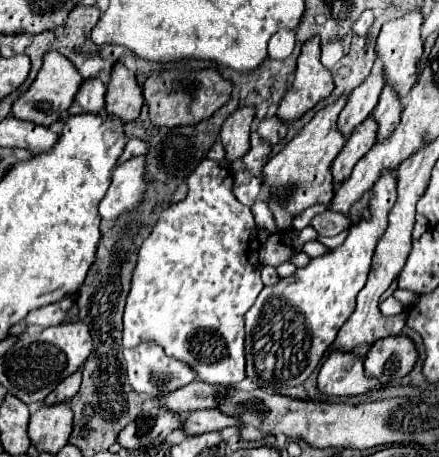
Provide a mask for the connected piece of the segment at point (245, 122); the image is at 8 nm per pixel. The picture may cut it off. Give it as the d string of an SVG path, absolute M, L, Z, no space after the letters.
M253 108L235 110L221 128L221 142L225 148L225 160L241 160L249 152L249 128L255 116Z

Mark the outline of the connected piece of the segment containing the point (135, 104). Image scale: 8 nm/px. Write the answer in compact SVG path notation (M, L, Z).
M115 64L105 100L107 116L115 116L123 122L137 120L143 106L143 94L141 86L135 80L135 74L131 74L123 64Z

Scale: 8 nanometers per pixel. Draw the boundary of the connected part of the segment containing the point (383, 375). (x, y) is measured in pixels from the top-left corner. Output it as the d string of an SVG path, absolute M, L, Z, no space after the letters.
M399 334L383 338L371 346L365 358L365 372L367 376L379 380L379 384L389 384L407 376L415 362L415 344L407 336Z

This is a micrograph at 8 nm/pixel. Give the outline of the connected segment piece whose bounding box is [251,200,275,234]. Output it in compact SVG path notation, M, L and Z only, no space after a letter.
M257 200L255 204L253 204L253 208L251 208L251 212L253 212L253 216L255 216L255 224L259 226L259 228L267 228L271 234L273 234L273 216L271 216L271 210L269 210L269 206L263 202L263 200Z

